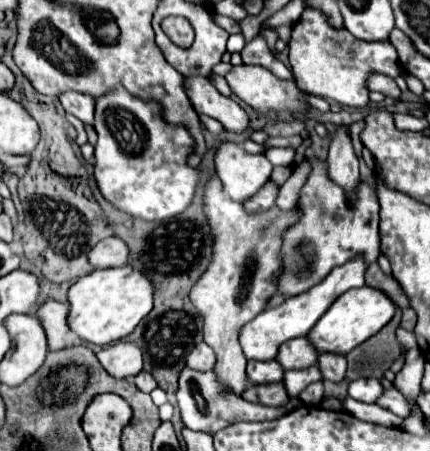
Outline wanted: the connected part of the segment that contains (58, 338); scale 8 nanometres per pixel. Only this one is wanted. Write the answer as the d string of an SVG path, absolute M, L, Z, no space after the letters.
M49 300L49 302L45 302L45 304L41 304L37 308L35 316L39 318L39 322L41 322L43 330L45 330L49 350L65 348L63 338L69 332L69 328L67 328L67 304Z

